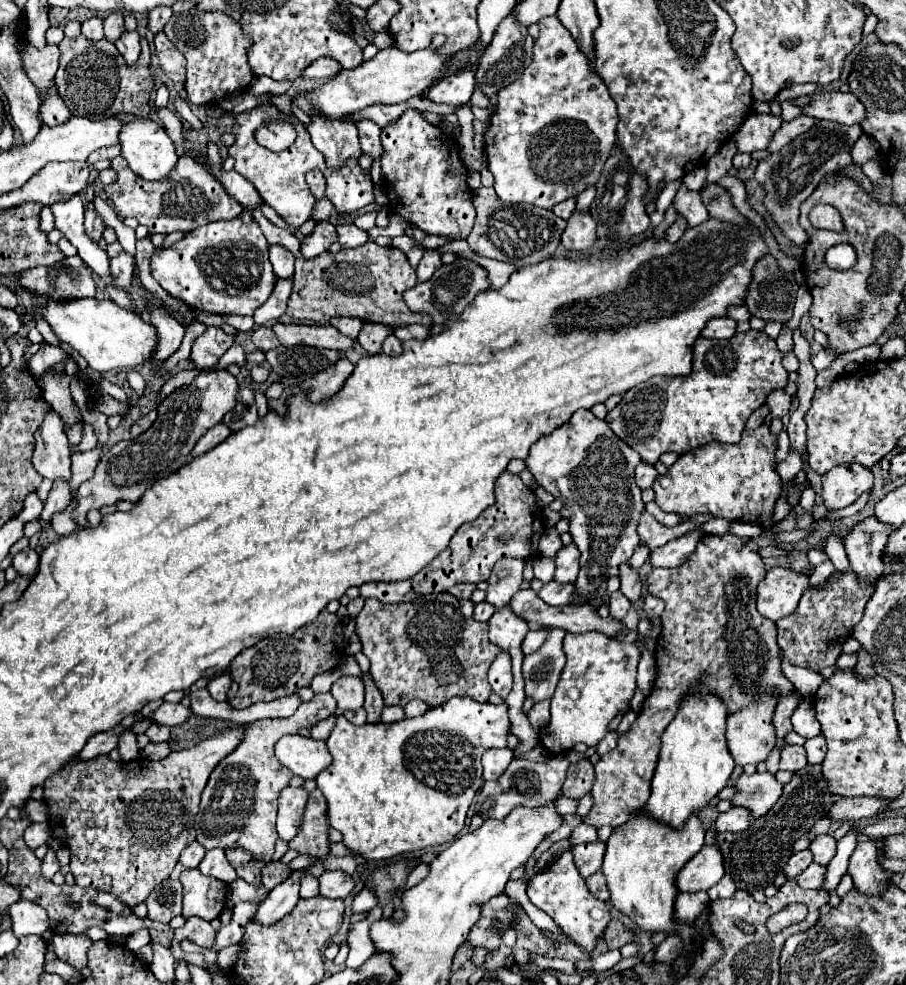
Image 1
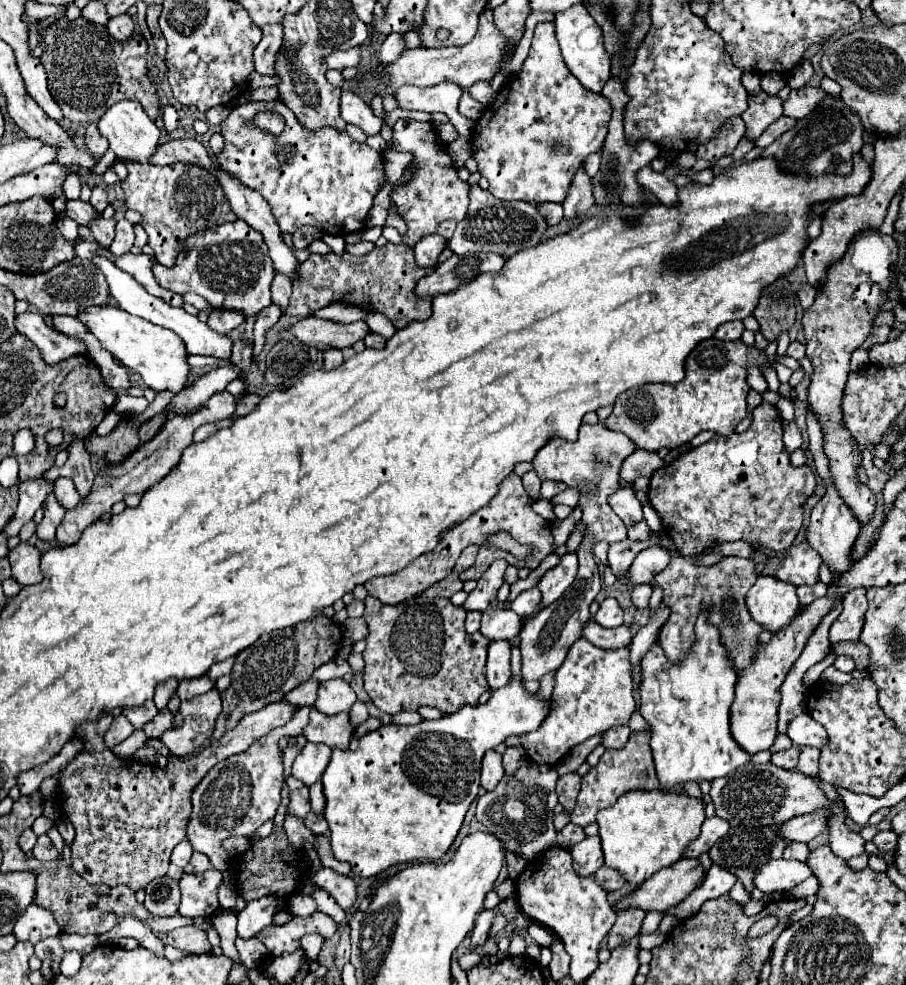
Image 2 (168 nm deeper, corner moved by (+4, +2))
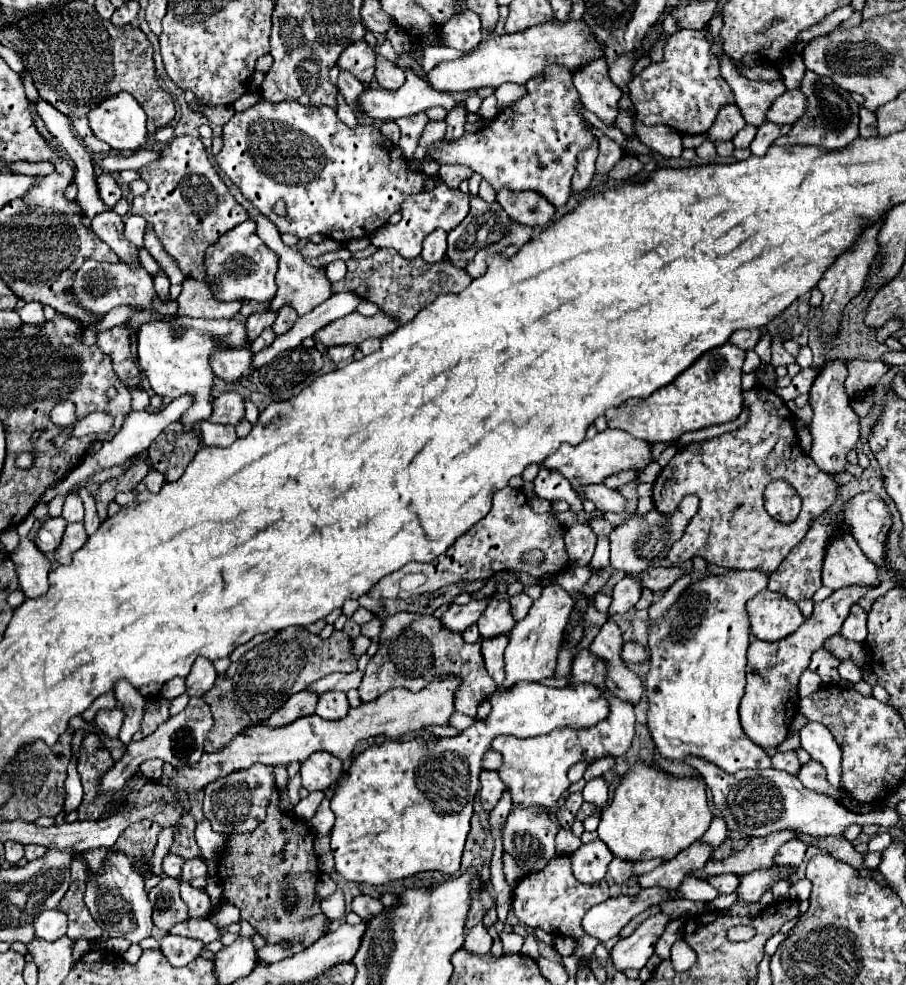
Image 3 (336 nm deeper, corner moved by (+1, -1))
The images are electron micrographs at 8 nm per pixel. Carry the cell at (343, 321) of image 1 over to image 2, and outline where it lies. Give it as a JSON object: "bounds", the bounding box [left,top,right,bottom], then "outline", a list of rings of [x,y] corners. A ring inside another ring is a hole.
{"bounds":[314,301,366,323],"outline":[[[338,301],[338,303],[332,303],[324,309],[318,309],[318,311],[314,311],[314,315],[322,317],[322,319],[330,319],[330,321],[340,321],[340,323],[352,323],[352,321],[366,319],[364,309],[350,305],[350,303],[344,303],[344,301]]]}

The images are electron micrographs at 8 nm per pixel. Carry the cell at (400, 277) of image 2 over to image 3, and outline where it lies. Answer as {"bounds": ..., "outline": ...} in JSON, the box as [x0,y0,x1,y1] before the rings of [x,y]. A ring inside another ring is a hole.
{"bounds":[331,248,469,326],"outline":[[[381,248],[369,258],[347,260],[345,280],[331,286],[331,292],[355,292],[359,298],[373,302],[383,314],[393,318],[399,326],[407,324],[417,312],[429,306],[439,294],[457,294],[469,286],[465,270],[455,268],[451,262],[429,264],[423,258],[401,258],[393,248]]]}

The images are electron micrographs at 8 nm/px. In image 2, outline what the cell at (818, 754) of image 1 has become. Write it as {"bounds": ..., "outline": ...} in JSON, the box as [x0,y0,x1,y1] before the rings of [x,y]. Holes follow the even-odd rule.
{"bounds":[798,747,820,777],"outline":[[[802,747],[800,749],[800,761],[798,761],[798,771],[808,775],[808,777],[816,777],[818,775],[818,759],[820,759],[820,751],[814,747]]]}

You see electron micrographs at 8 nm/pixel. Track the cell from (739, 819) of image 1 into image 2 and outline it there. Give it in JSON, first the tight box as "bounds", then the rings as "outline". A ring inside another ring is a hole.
{"bounds":[686,817,728,859],"outline":[[[708,817],[702,825],[702,835],[690,843],[690,851],[686,851],[688,859],[698,859],[702,853],[710,851],[710,847],[728,831],[728,823],[720,817]]]}

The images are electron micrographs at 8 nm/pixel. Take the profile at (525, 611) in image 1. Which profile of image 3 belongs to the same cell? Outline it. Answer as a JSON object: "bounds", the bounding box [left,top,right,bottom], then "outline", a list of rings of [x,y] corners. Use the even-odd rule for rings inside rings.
{"bounds":[621,642,645,662],"outline":[[[625,642],[621,648],[623,662],[643,662],[645,660],[645,648],[639,642]]]}

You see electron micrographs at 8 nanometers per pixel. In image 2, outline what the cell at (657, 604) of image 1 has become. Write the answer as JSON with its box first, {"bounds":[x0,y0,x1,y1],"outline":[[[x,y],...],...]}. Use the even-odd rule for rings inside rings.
{"bounds":[632,585,652,607],"outline":[[[650,585],[634,587],[634,591],[632,591],[632,603],[634,603],[636,607],[648,607],[650,595],[652,595],[652,587],[650,587]]]}

